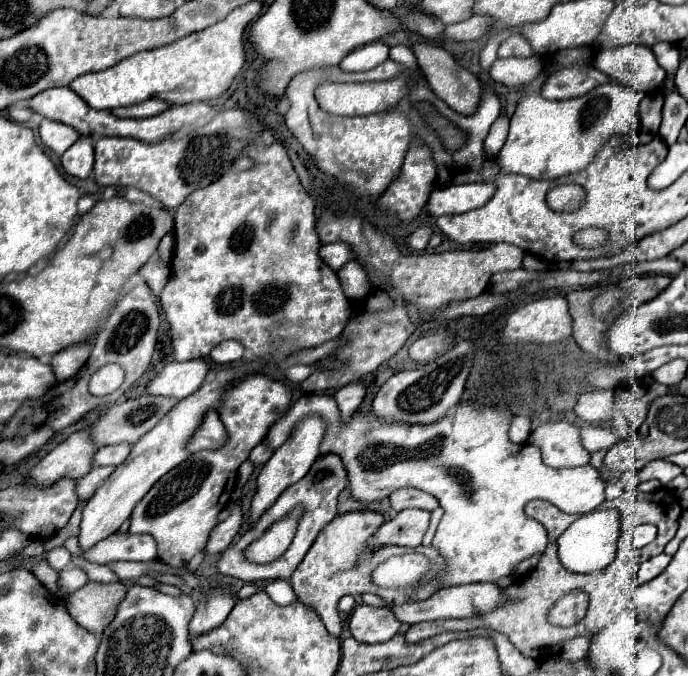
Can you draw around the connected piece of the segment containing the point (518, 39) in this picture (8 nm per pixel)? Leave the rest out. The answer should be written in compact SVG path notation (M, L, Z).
M520 33L510 35L498 49L498 57L530 57L532 53L532 47Z

